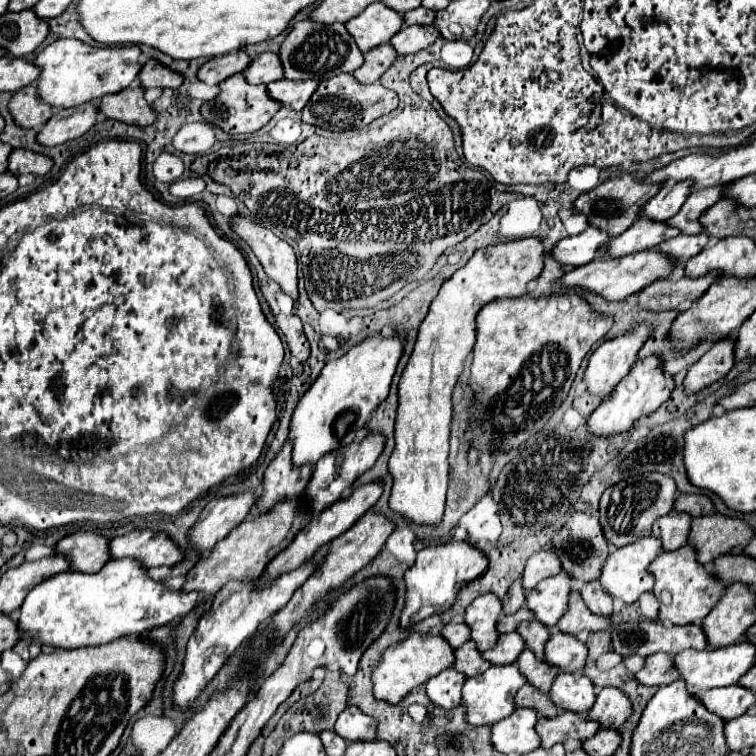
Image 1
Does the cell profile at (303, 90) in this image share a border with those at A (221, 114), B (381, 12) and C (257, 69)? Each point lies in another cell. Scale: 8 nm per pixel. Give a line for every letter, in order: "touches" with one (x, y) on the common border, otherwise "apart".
A: touches (273, 97)
B: apart
C: touches (274, 80)

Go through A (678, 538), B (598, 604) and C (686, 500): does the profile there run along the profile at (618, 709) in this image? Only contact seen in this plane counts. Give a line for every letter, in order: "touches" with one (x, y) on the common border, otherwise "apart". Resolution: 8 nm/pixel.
A: apart
B: apart
C: apart

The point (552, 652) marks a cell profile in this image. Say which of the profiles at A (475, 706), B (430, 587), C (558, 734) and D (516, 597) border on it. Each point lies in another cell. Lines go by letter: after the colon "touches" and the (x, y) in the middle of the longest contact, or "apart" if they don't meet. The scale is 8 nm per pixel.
A: apart
B: apart
C: apart
D: apart

